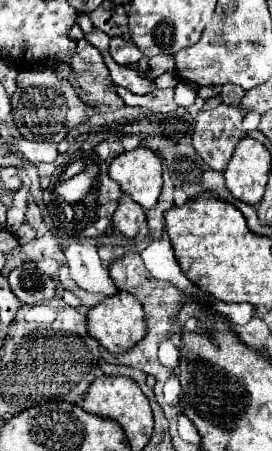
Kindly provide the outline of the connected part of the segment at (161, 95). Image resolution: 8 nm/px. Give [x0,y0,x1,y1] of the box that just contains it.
[115,87,177,113]

